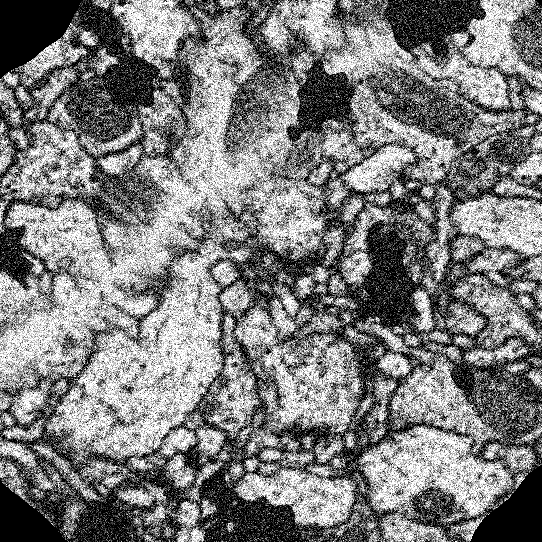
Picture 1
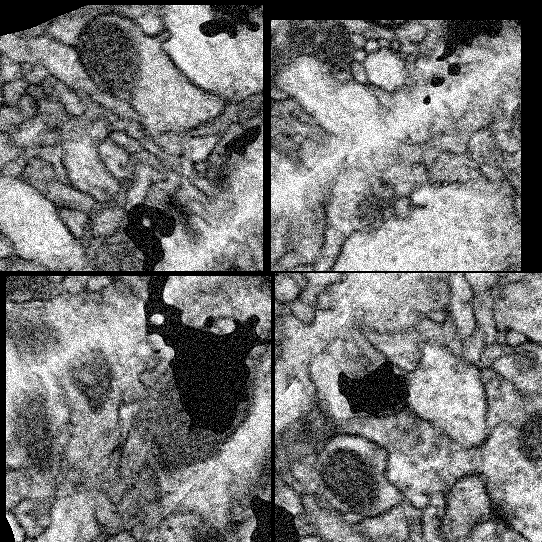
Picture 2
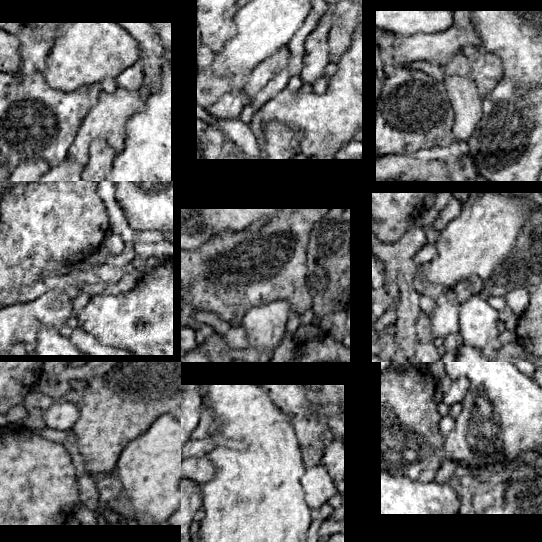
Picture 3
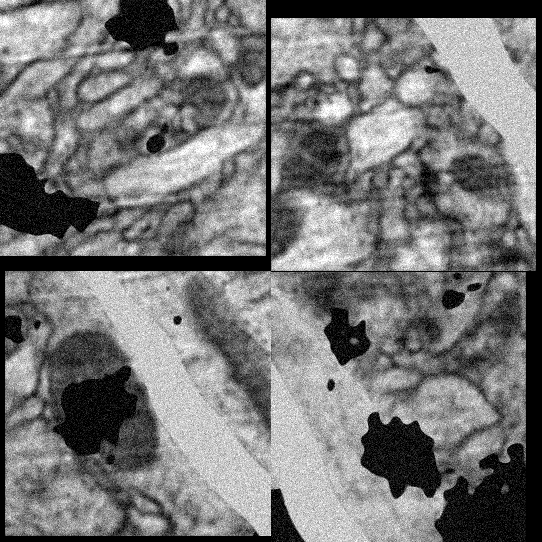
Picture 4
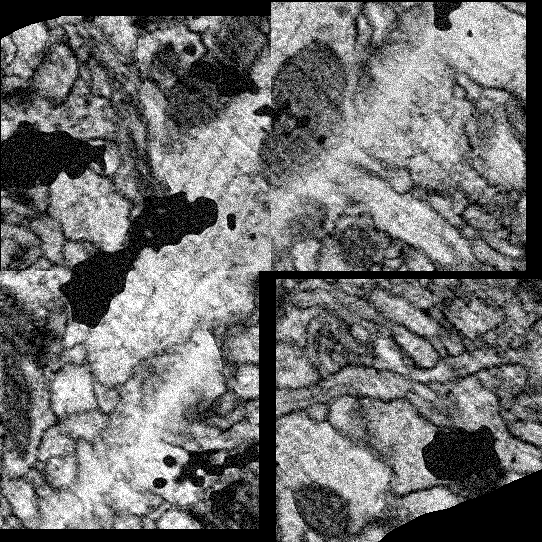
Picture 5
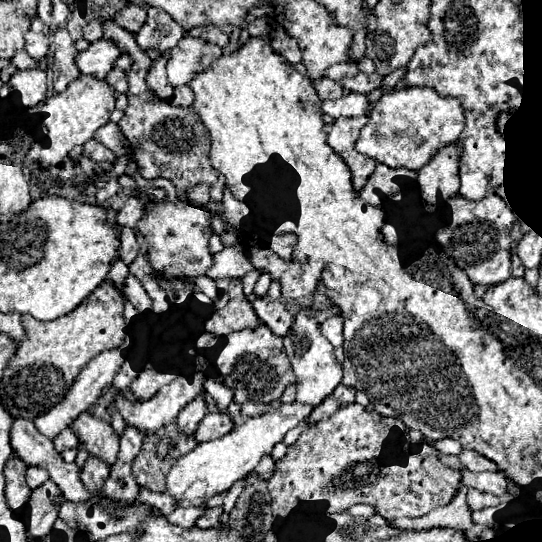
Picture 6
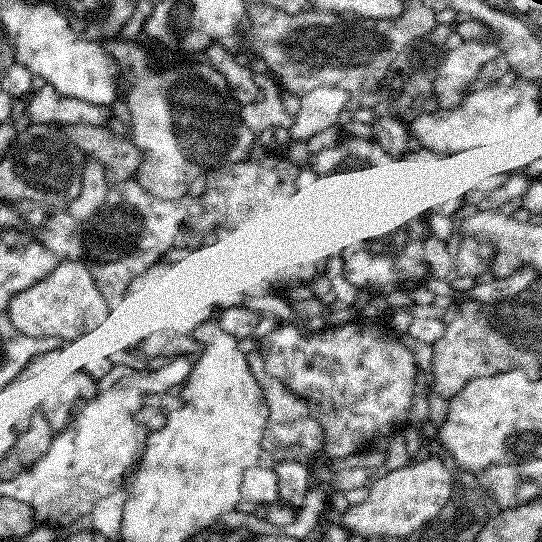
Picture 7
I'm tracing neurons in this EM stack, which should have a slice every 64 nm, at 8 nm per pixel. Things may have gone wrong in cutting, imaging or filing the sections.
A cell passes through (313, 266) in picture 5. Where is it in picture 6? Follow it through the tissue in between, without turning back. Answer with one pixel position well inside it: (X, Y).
(273, 314)

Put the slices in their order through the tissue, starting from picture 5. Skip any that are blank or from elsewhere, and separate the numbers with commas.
5, 4, 6, 2, 1, 7, 3

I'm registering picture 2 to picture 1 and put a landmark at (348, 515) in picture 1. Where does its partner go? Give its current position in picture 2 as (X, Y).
(293, 56)

